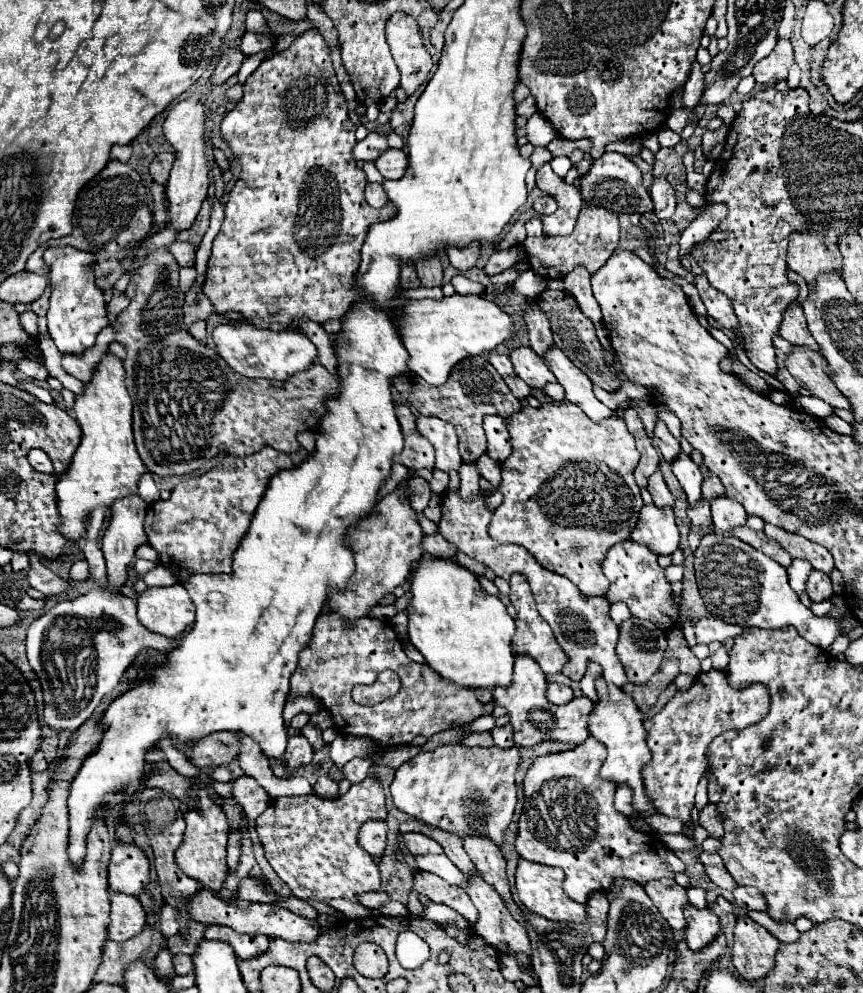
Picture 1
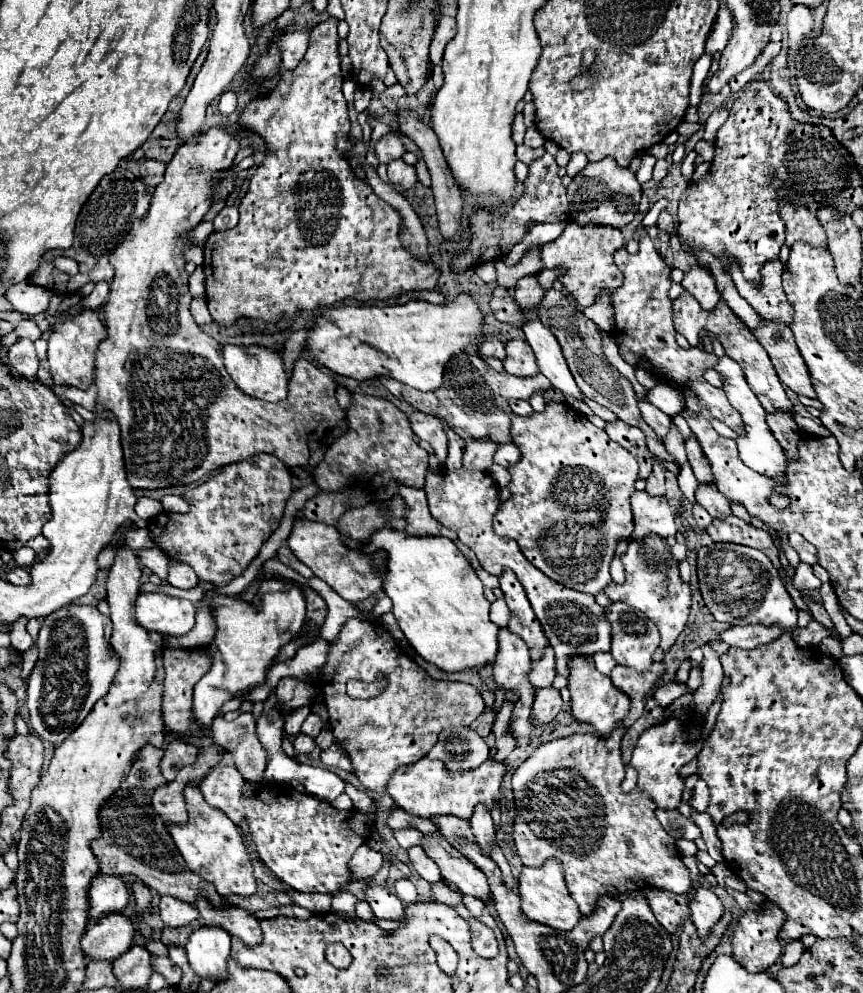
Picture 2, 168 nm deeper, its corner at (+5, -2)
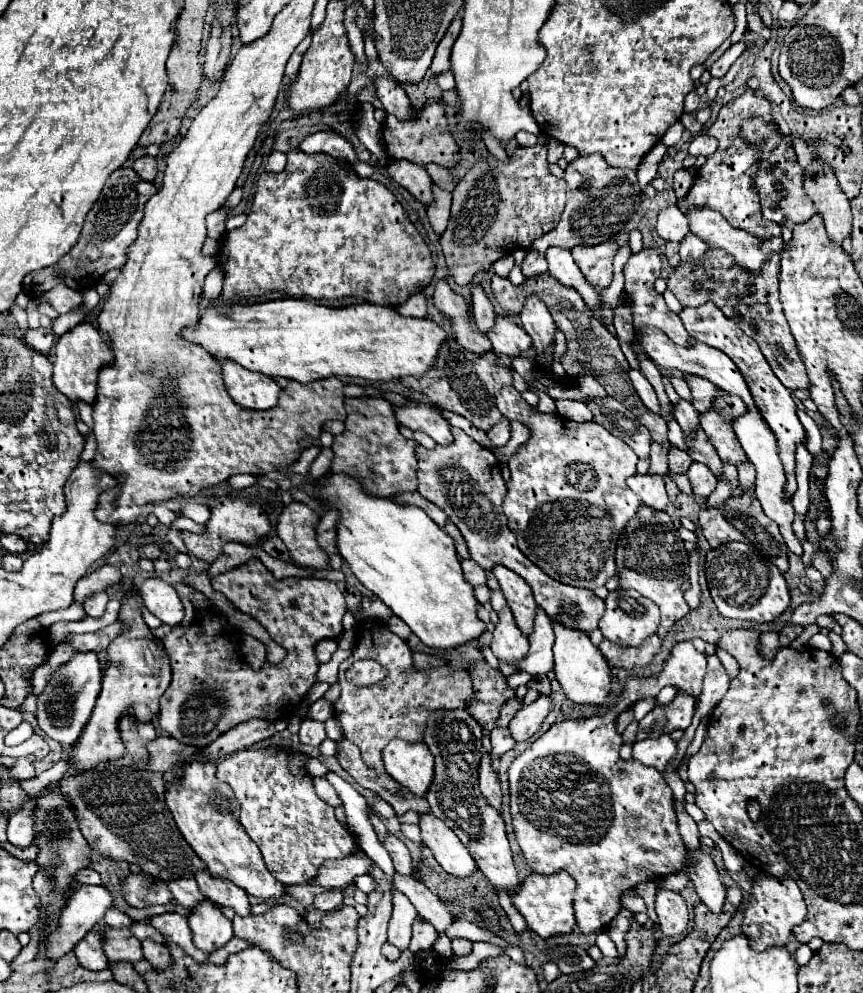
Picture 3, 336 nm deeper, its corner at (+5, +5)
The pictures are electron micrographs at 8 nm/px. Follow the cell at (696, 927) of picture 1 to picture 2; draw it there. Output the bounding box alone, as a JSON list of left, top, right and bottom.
[689,887,723,939]

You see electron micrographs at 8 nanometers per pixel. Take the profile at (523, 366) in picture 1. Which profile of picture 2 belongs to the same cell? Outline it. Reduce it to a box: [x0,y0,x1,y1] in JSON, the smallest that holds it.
[503,339,539,377]

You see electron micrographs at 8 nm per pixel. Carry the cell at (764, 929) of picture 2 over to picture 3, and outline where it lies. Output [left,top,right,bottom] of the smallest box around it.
[743,872,807,952]

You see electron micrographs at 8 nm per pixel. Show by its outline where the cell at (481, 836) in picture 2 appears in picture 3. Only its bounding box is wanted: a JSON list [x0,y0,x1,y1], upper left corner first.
[479,754,501,808]

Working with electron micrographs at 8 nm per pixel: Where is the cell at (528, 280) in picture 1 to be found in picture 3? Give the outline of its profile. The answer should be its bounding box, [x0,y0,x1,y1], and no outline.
[545,246,601,318]

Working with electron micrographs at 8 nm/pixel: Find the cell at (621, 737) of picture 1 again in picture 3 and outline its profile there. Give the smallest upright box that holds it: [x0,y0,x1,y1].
[553,620,611,704]

